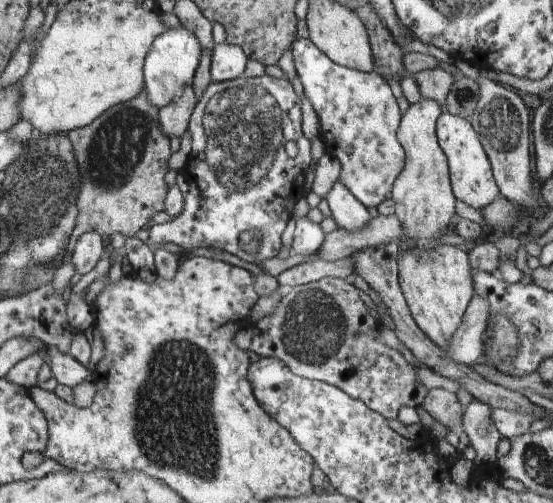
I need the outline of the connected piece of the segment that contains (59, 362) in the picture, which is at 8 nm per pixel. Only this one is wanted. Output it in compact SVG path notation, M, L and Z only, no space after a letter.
M53 350L49 353L51 374L59 384L69 386L71 389L82 384L84 380L91 378L89 370L69 354Z

